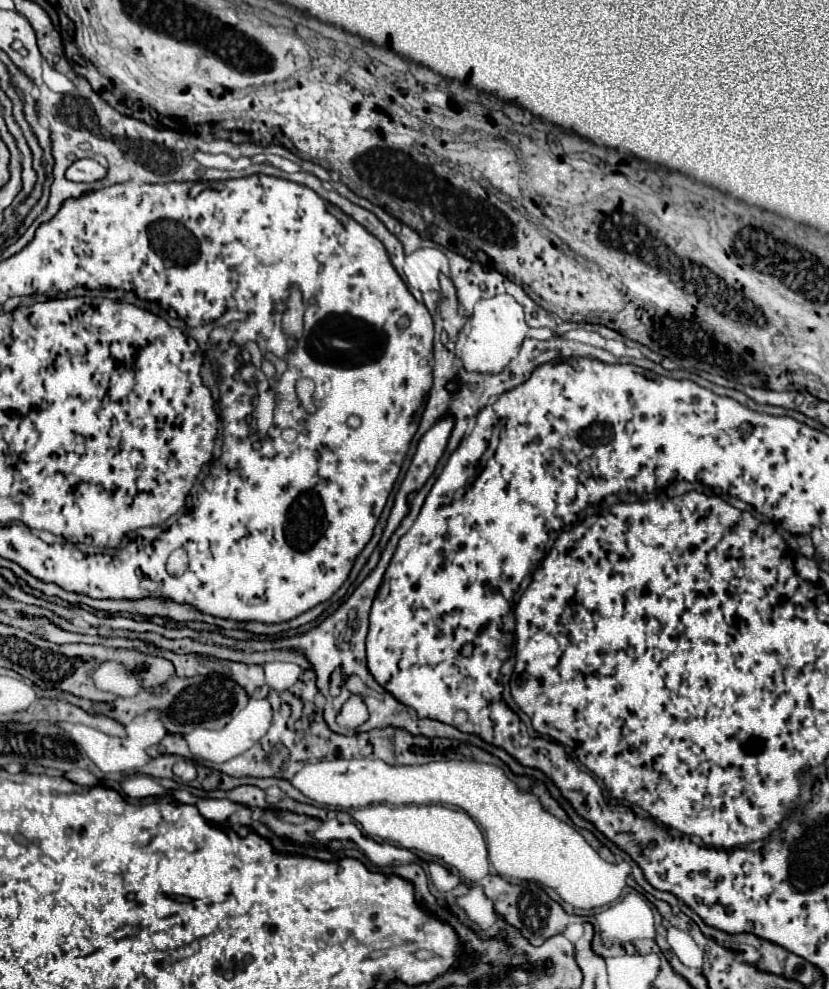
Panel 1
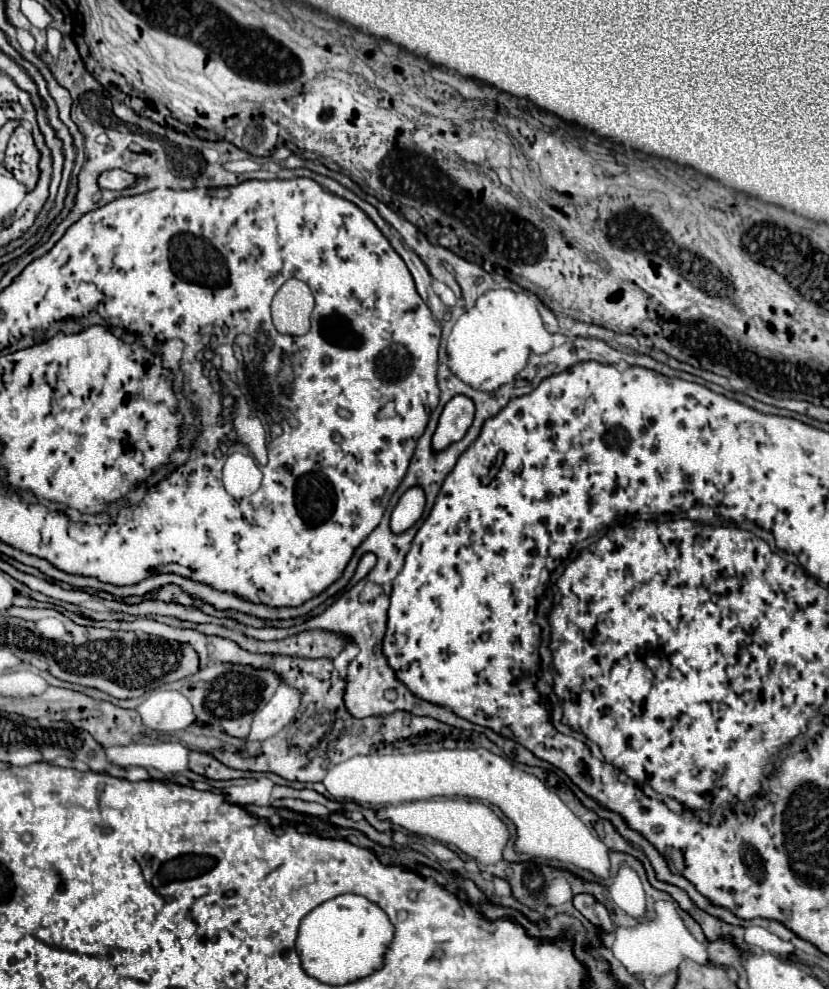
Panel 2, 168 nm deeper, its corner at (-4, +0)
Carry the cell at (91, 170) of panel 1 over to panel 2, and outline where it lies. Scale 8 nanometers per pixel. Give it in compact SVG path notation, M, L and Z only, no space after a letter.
M111 169L111 171L103 171L99 177L97 177L97 185L101 189L125 189L129 187L131 183L135 183L135 177L123 169Z

